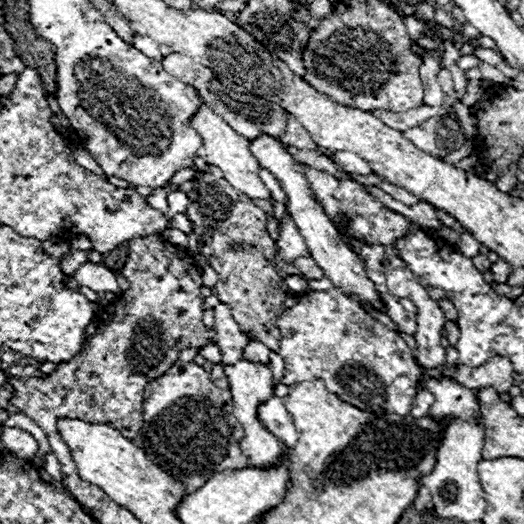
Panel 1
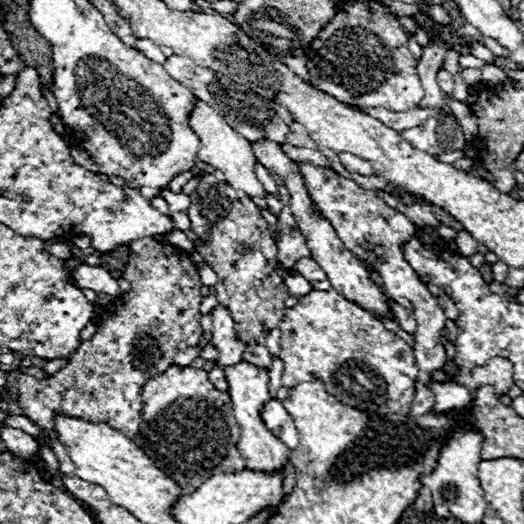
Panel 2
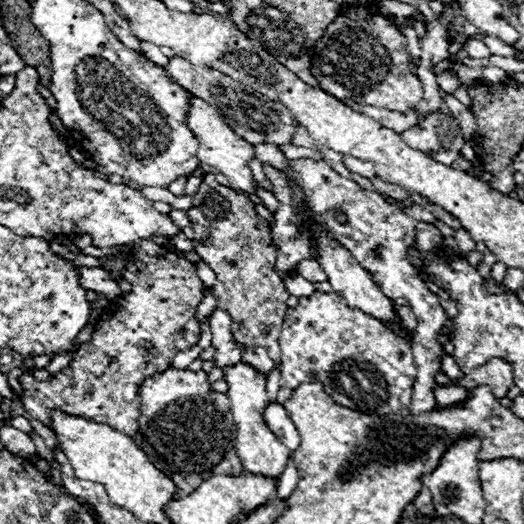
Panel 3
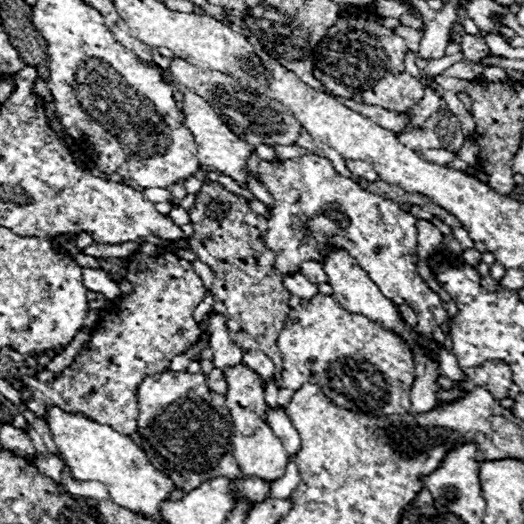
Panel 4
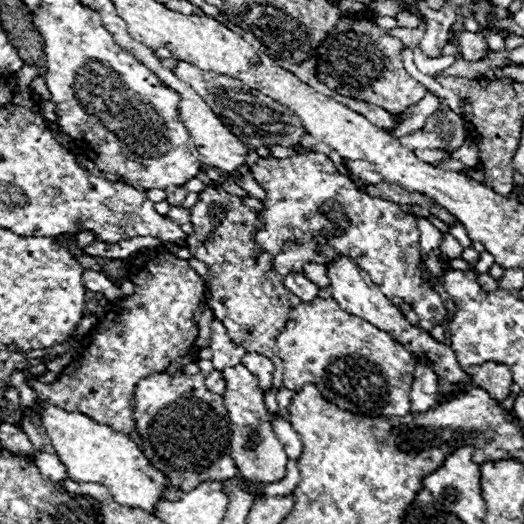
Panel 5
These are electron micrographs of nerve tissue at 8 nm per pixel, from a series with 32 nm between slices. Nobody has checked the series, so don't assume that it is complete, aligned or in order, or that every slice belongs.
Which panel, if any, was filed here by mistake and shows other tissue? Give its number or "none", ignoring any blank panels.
none

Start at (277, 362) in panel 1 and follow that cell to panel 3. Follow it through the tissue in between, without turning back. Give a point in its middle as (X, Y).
(273, 385)

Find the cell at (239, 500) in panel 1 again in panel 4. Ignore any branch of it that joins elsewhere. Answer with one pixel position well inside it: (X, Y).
(201, 514)

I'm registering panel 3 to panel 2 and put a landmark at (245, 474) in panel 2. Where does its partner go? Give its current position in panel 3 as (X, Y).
(245, 474)

